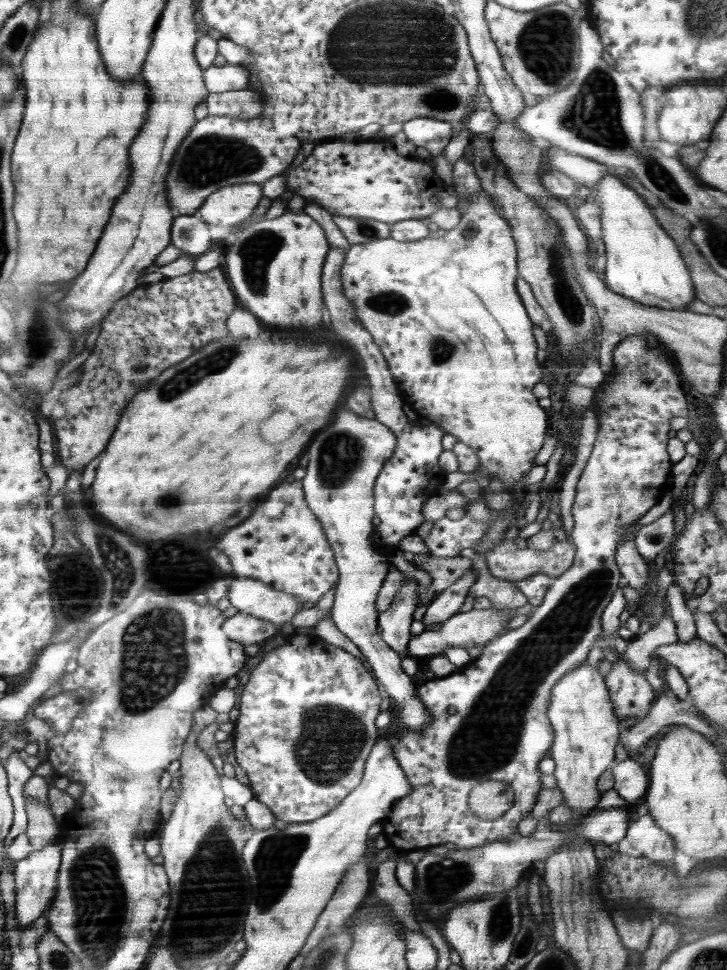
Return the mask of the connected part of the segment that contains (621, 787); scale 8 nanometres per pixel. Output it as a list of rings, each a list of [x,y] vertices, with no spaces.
[[[630,757],[610,765],[610,771],[613,772],[615,778],[615,785],[612,788],[629,805],[636,803],[636,800],[640,800],[646,794],[648,776],[646,776],[644,769]]]

